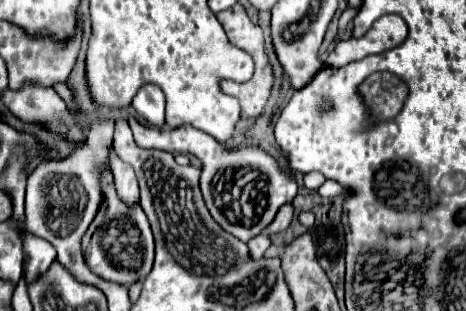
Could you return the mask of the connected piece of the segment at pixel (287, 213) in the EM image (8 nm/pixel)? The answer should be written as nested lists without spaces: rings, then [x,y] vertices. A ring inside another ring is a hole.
[[[292,204],[282,206],[282,208],[278,210],[276,218],[272,220],[272,224],[268,226],[268,230],[266,230],[266,232],[272,236],[272,234],[276,234],[276,232],[286,230],[286,228],[290,226],[290,222],[292,222],[292,216],[294,216],[294,208],[292,208]]]

